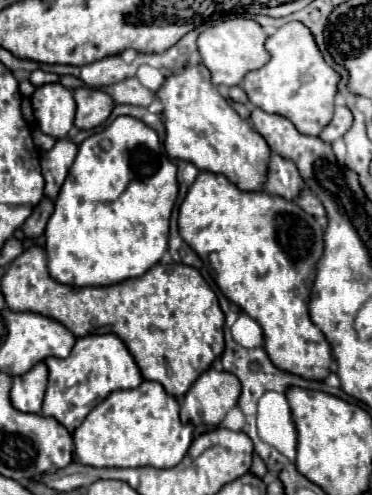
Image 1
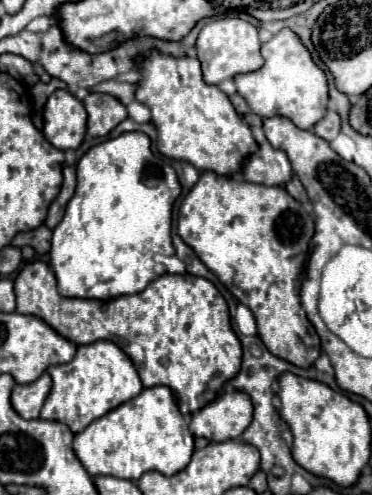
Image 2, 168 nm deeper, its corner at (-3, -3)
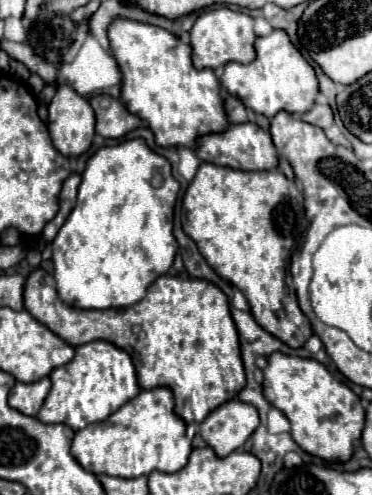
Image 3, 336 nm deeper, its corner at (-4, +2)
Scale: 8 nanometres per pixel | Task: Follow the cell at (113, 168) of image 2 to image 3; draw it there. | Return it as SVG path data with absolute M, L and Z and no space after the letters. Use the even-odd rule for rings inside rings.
M143 138L119 142L115 146L99 148L85 166L77 204L59 228L53 240L53 266L59 298L73 308L127 308L139 302L149 284L167 274L175 252L177 240L173 236L173 208L179 192L179 182L171 176L171 164L155 154Z

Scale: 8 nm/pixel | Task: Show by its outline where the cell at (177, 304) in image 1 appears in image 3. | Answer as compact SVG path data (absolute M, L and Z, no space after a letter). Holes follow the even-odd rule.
M43 268L33 270L25 280L25 310L31 312L41 324L49 326L59 338L71 346L81 346L93 340L107 340L117 348L125 348L135 364L137 380L141 388L167 386L175 394L175 412L189 424L201 422L219 404L231 400L241 386L245 386L245 368L239 350L239 334L231 318L231 308L227 296L213 284L201 278L183 276L159 276L147 290L145 298L127 308L109 310L81 310L61 302L55 290L55 280Z

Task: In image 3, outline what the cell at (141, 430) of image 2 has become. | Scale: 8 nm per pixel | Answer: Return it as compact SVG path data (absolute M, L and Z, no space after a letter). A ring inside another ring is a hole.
M169 388L141 390L105 422L89 424L75 432L71 454L93 474L137 478L147 476L153 470L179 472L189 460L193 449L191 435L196 434L197 427L197 423L188 425L175 414L173 392Z

